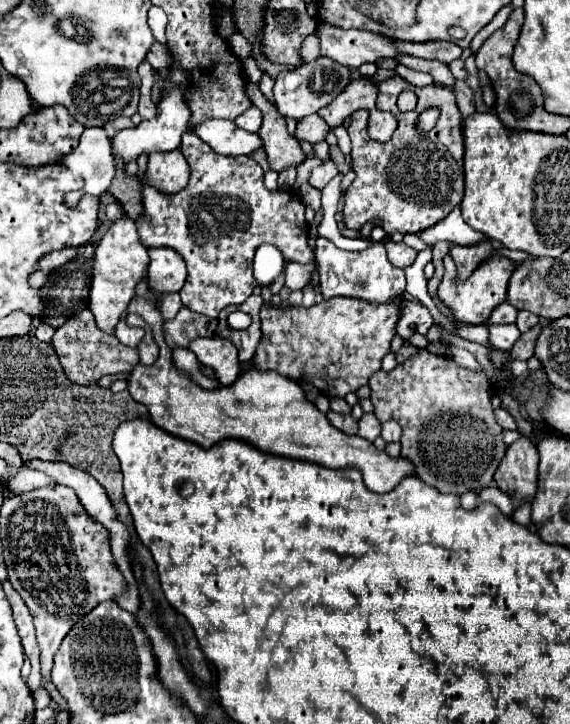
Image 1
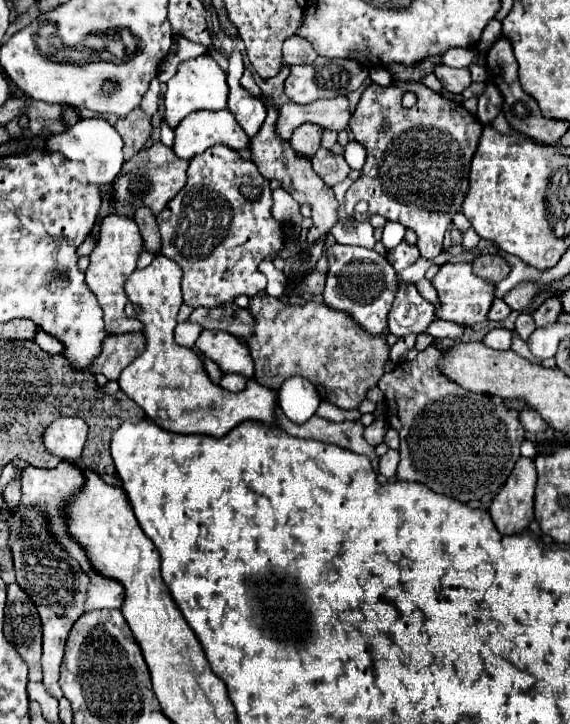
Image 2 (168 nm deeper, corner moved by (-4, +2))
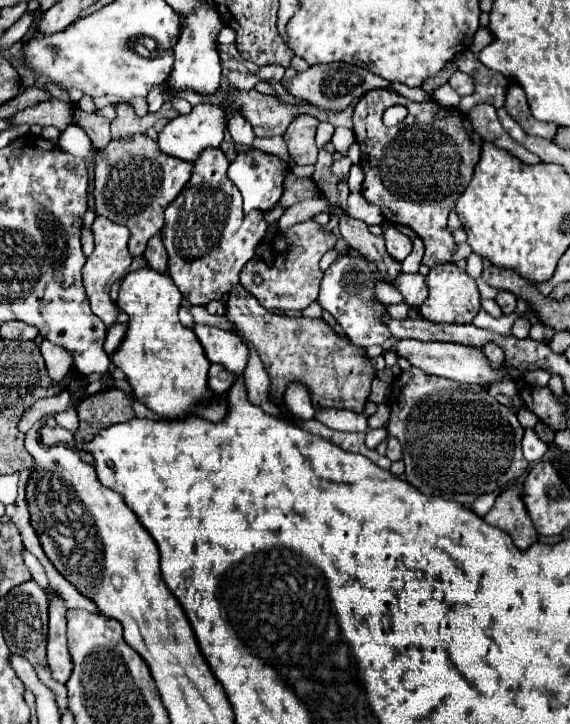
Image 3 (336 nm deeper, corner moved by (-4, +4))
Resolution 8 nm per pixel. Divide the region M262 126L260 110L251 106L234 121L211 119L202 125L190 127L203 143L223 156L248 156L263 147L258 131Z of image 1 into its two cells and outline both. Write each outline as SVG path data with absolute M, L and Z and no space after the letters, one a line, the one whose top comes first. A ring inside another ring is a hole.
M251 106L234 120L234 124L243 130L247 130L247 132L258 132L262 126L261 112L255 106Z
M211 119L203 122L202 125L190 127L190 130L202 138L203 143L209 144L214 152L223 156L248 156L263 147L258 132L247 132L237 127L232 120Z

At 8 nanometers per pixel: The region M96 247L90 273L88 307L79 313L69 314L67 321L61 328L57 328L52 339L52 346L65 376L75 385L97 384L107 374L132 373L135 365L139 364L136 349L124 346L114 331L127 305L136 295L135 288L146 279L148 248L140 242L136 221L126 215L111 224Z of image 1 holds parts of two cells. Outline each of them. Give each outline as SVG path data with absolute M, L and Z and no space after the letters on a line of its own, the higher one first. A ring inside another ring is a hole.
M126 215L111 224L96 247L90 273L88 307L99 329L115 331L121 315L126 312L127 305L136 295L135 288L146 279L149 266L148 248L140 242L136 221Z
M89 307L79 313L69 314L67 321L55 331L52 346L59 357L65 376L75 385L97 384L99 379L107 374L132 373L135 365L139 364L136 349L124 346L114 331L99 329Z

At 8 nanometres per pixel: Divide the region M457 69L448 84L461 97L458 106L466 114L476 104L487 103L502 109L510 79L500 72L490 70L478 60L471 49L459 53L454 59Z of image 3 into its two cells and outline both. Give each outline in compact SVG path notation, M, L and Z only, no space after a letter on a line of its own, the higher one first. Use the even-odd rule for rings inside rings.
M471 49L459 53L454 59L454 64L458 70L469 74L474 83L474 93L461 97L458 106L461 110L467 114L473 106L481 103L491 104L498 109L504 107L510 79L487 68Z
M456 70L448 80L449 86L459 96L472 95L474 93L473 78L469 74Z

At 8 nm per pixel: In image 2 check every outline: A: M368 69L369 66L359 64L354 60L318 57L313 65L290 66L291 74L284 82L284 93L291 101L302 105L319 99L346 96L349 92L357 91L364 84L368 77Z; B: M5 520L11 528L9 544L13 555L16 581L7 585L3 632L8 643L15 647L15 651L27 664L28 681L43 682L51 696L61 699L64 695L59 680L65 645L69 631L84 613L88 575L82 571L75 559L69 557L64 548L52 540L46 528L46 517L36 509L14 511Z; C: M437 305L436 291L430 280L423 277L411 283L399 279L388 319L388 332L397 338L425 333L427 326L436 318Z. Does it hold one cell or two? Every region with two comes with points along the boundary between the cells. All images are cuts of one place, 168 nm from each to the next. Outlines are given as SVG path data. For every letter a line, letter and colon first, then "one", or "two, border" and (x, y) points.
A: one
B: two, border (16, 580), (31, 598), (41, 622), (39, 663), (42, 681)
C: two, border (415, 283), (416, 289), (435, 305)

